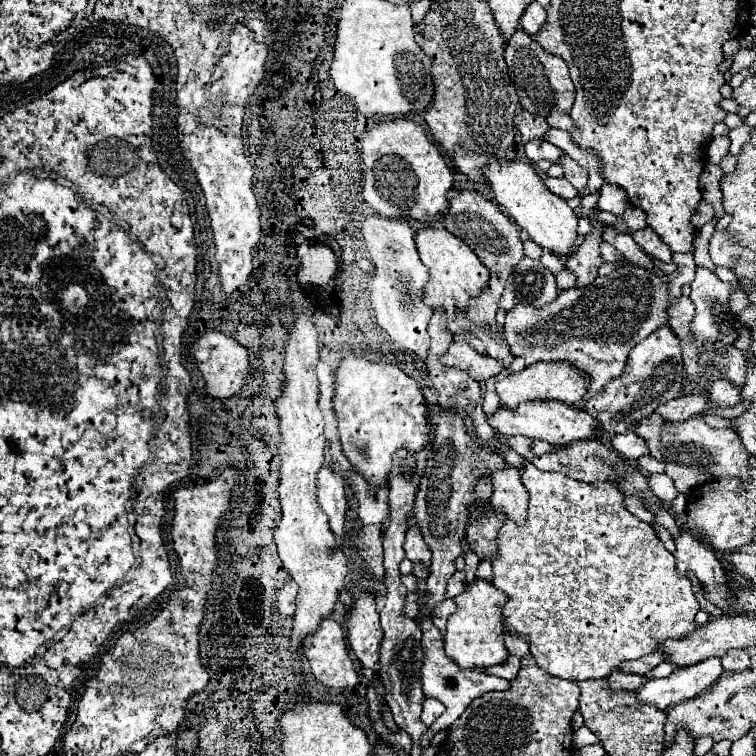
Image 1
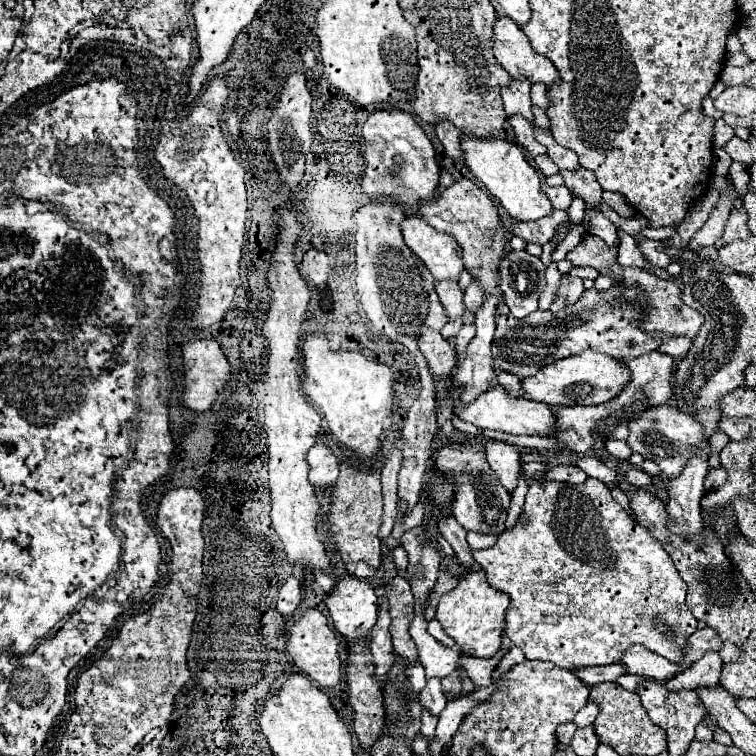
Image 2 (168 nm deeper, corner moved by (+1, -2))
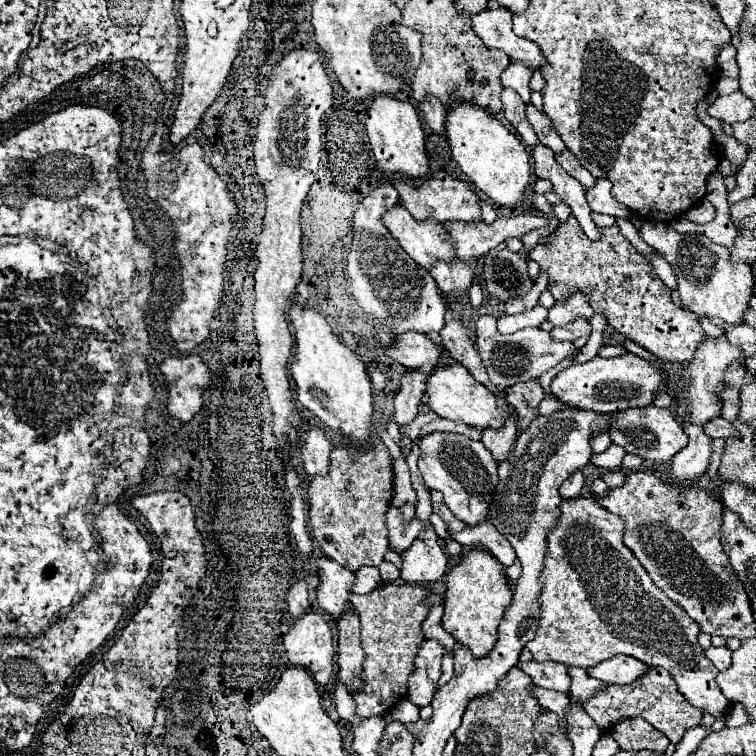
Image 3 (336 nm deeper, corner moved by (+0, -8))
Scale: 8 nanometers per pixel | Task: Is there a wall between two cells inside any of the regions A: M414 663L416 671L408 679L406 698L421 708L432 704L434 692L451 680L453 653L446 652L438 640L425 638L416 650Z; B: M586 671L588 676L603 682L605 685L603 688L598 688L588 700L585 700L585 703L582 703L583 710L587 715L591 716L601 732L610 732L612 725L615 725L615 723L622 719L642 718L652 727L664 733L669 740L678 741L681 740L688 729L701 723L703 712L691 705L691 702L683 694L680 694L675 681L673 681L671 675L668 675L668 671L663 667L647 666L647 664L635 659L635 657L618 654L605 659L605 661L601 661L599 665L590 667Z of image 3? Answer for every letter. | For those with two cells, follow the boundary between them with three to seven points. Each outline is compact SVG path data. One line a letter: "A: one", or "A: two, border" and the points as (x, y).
A: two, border (445, 651), (441, 659), (441, 675), (436, 682), (434, 691)
B: two, border (648, 666), (637, 678), (630, 682), (607, 683), (605, 685)

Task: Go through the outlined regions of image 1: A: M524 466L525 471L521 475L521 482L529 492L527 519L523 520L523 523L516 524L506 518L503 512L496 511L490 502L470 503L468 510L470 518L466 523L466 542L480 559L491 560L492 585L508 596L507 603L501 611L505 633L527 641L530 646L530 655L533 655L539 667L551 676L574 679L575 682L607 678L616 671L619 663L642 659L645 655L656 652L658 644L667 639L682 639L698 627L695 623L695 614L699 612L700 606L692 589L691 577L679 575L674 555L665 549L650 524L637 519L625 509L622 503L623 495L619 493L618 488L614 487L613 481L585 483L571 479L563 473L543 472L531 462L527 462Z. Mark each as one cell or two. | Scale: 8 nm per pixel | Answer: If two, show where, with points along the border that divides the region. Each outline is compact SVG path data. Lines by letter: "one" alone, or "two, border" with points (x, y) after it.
A: two, border (506, 518), (497, 531), (495, 556), (491, 560)

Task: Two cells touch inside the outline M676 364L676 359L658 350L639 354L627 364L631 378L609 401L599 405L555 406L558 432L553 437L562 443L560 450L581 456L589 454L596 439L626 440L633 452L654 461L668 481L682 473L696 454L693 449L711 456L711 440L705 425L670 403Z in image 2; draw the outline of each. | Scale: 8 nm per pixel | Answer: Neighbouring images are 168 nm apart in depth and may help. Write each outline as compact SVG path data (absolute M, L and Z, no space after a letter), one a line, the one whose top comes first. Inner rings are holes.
M658 350L639 354L627 364L631 378L609 401L599 405L555 406L553 411L558 432L553 434L553 437L562 443L560 450L569 450L581 456L581 454L589 454L596 439L627 440L631 421L639 419L639 416L649 409L670 403L676 364L676 359Z
M671 403L649 409L642 413L639 419L631 421L626 443L633 452L654 461L668 481L682 473L686 465L689 464L690 458L696 454L693 449L708 457L711 456L711 440L705 425L702 425L698 418L684 413Z

